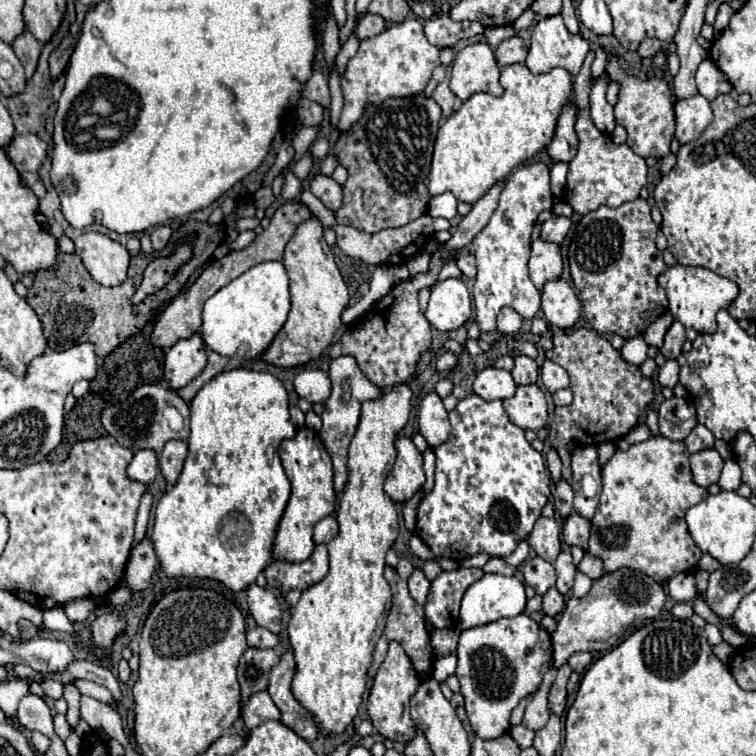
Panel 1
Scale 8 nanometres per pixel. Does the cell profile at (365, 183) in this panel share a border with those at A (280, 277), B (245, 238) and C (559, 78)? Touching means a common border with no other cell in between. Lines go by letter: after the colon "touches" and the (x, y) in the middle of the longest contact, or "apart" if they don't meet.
A: apart
B: apart
C: touches (431, 159)

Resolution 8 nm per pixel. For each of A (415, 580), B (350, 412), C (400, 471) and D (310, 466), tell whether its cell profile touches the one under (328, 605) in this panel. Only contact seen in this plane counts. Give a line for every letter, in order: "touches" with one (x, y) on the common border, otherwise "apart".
A: apart
B: touches (353, 436)
C: touches (389, 472)
D: touches (336, 504)

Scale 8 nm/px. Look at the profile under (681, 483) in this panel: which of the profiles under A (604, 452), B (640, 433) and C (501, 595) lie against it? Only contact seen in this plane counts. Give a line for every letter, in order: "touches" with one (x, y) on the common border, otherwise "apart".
A: touches (609, 458)
B: touches (641, 441)
C: apart

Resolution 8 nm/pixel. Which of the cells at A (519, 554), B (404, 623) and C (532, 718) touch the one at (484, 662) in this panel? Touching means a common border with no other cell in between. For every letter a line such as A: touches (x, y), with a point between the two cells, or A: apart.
A: apart
B: apart
C: touches (542, 679)

